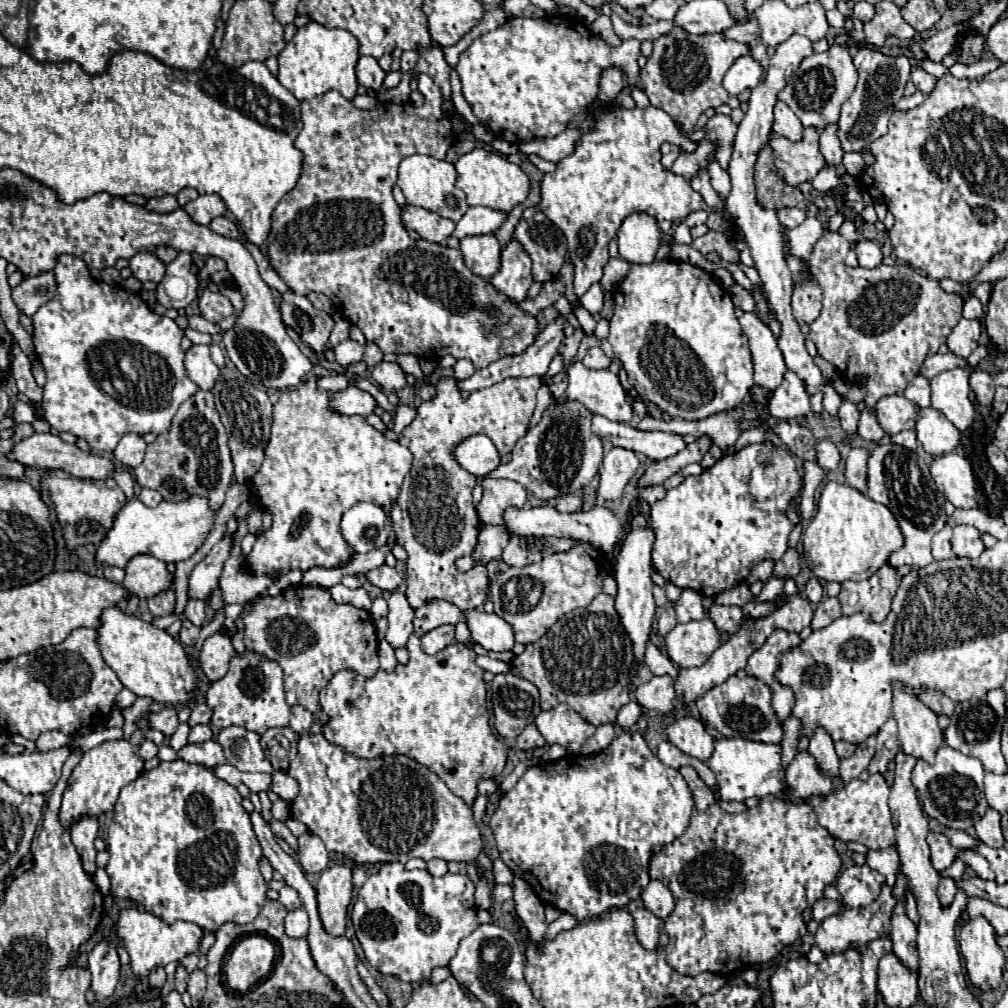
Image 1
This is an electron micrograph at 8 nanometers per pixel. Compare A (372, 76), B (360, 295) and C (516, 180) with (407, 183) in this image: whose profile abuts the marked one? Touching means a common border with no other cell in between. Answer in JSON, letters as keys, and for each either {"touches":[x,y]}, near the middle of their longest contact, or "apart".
{"A":"apart","B":{"touches":[412,155]},"C":{"touches":[459,187]}}

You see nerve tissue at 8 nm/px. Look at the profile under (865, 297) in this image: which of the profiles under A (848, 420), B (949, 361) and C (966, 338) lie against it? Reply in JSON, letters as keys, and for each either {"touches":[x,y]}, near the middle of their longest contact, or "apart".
{"A":{"touches":[858,422]},"B":{"touches":[925,359]},"C":{"touches":[952,328]}}

